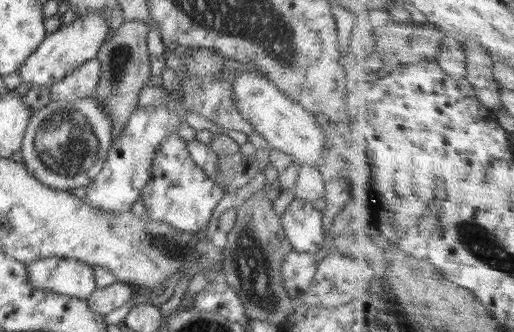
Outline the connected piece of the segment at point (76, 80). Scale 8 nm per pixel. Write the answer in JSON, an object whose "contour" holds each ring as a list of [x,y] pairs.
{"contour":[[[95,57],[81,64],[51,88],[51,102],[73,102],[92,97],[101,81],[100,61]]]}

